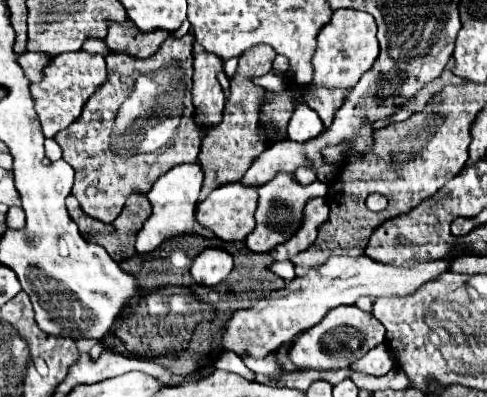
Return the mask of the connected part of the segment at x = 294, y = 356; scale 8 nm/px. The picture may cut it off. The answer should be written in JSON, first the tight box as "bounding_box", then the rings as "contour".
{"bounding_box":[286,304,386,372],"contour":[[[356,304],[336,306],[322,318],[322,322],[298,334],[288,346],[286,354],[300,372],[304,370],[340,370],[340,368],[348,368],[352,362],[362,358],[368,350],[382,344],[384,340],[386,340],[386,330],[374,318],[372,312],[360,310]]]}

